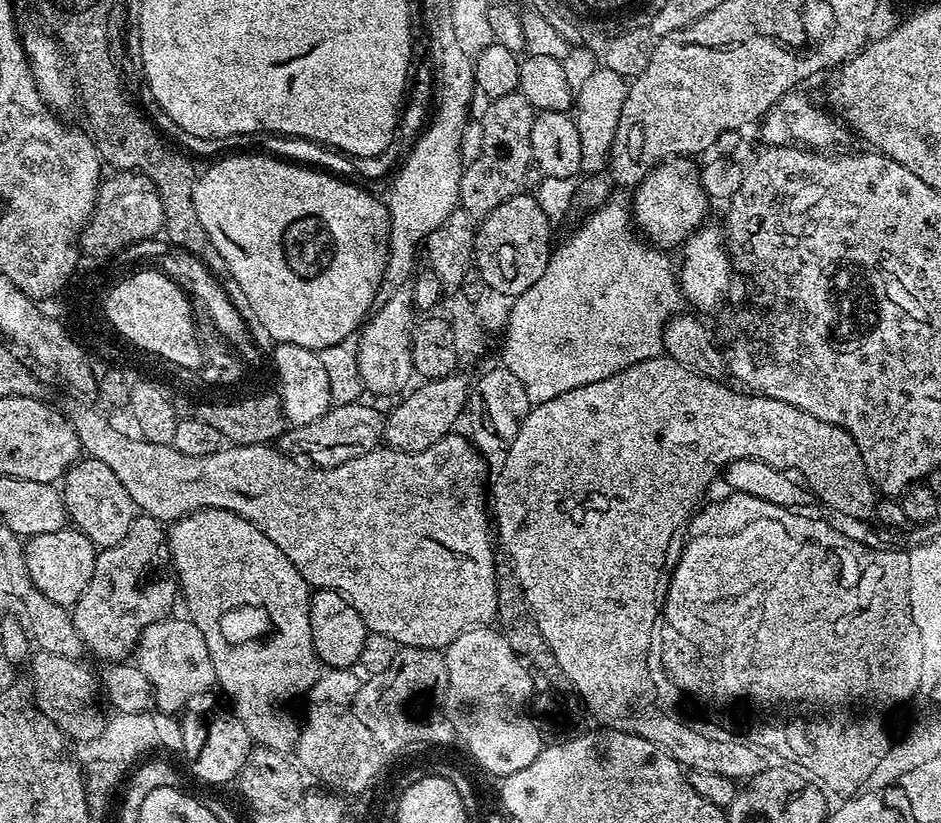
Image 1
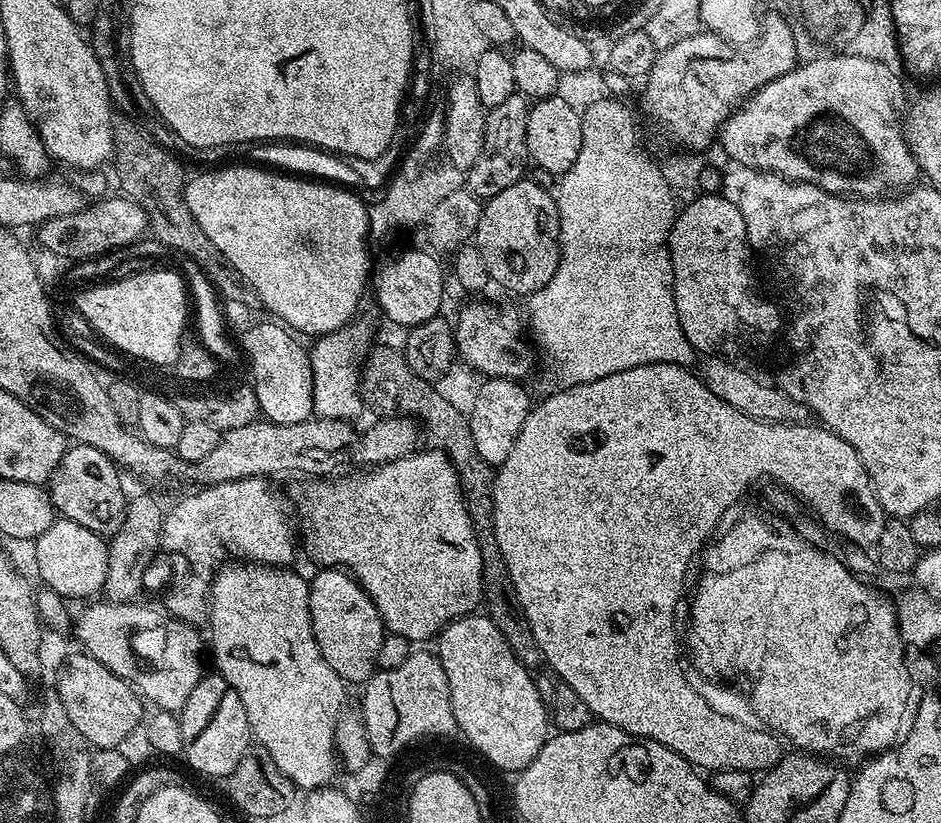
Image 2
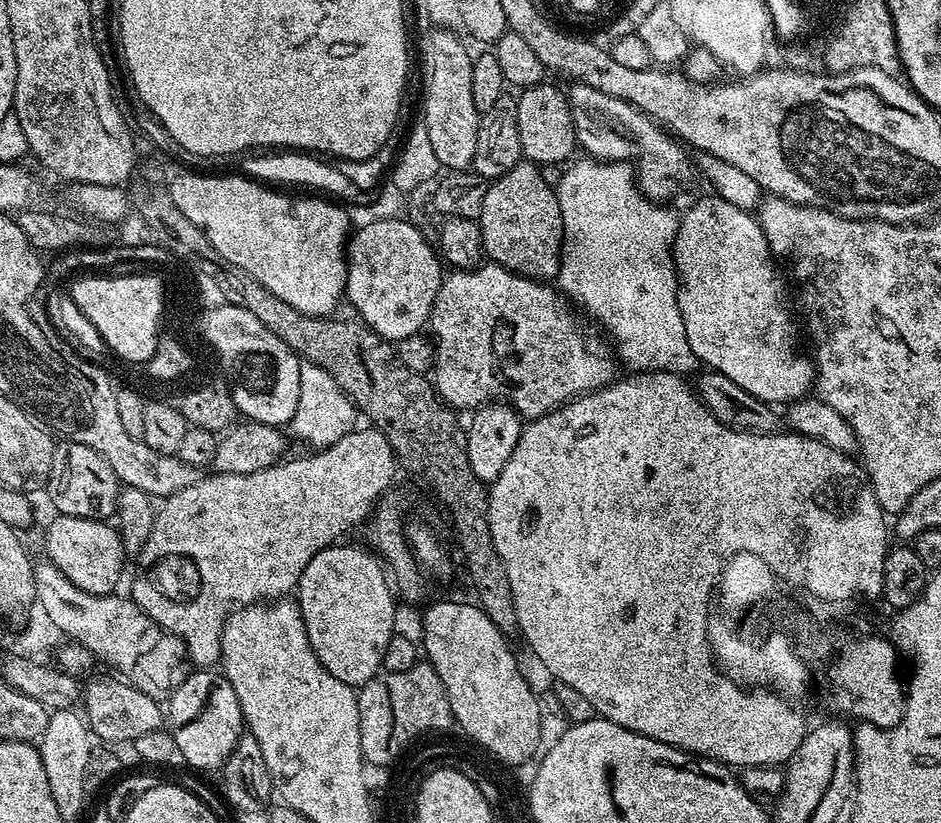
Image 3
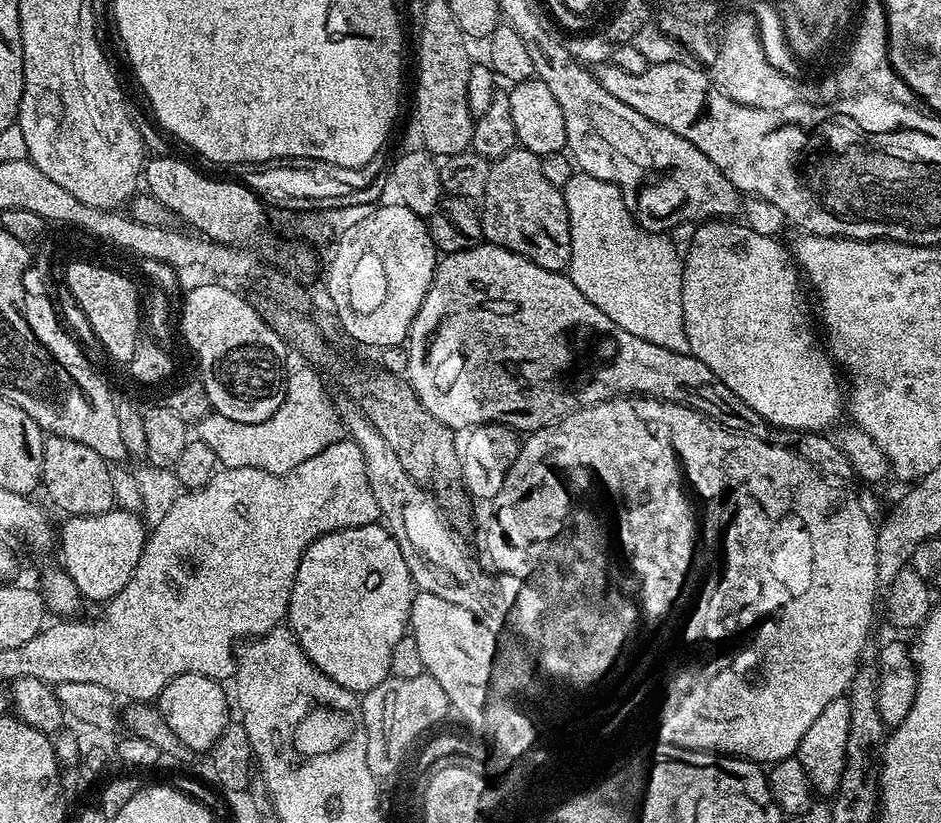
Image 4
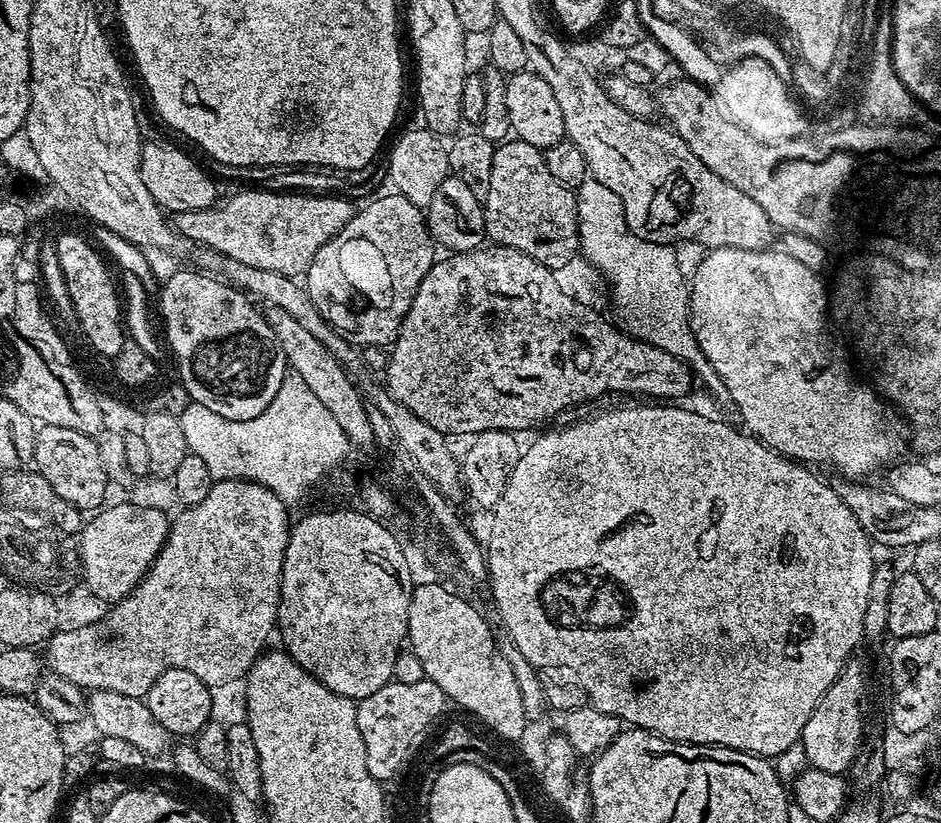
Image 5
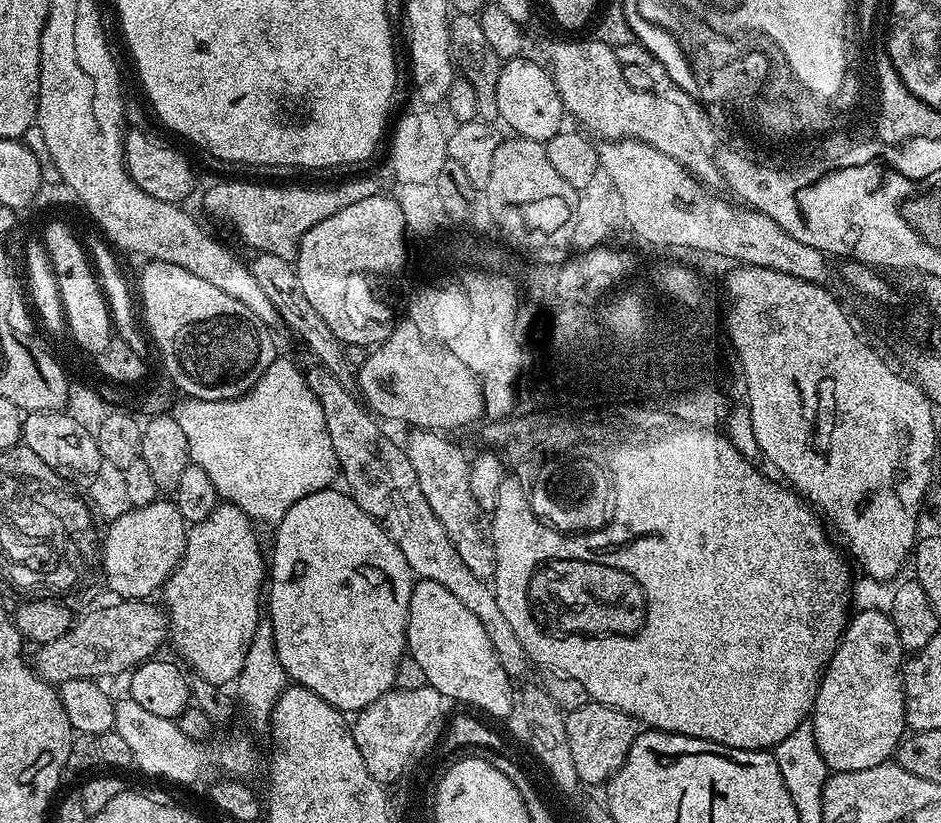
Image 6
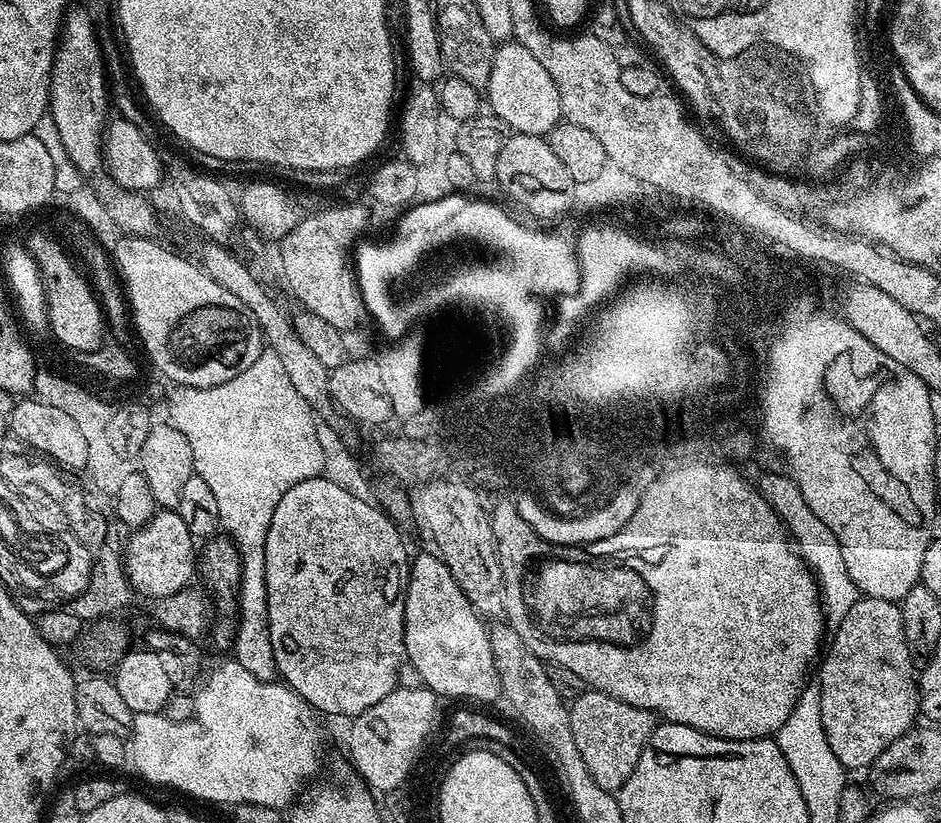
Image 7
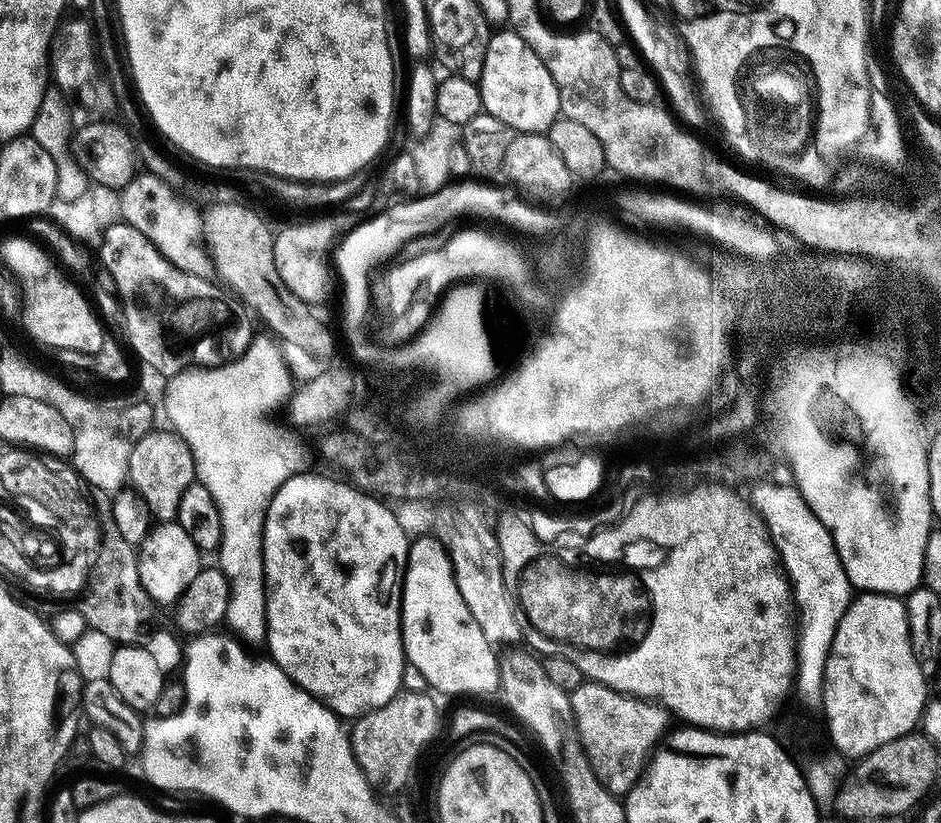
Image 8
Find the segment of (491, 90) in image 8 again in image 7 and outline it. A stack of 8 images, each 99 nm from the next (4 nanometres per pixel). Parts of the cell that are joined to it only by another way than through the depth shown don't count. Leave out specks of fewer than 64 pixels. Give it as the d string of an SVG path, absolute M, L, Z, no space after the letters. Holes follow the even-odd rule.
M504 42L497 47L486 89L486 104L492 107L489 108L491 115L497 116L513 133L544 136L562 120L554 78L546 74L542 62L530 50L515 42Z

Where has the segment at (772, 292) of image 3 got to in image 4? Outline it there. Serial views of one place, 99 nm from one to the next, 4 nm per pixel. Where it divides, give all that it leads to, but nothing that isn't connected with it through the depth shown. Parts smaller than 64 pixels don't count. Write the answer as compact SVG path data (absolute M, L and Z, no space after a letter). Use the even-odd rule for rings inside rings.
M730 220L723 221L705 221L697 228L692 236L692 240L688 246L688 252L684 256L683 280L682 280L682 314L684 315L684 325L686 326L686 338L688 339L688 352L693 356L697 356L702 362L706 362L706 366L710 366L710 370L714 370L714 374L718 374L718 378L722 378L722 382L726 382L726 386L730 386L730 390L734 390L734 394L738 394L738 398L742 398L742 402L746 402L746 406L750 406L750 410L754 410L754 414L758 414L773 428L783 428L785 432L822 432L827 433L828 427L835 422L846 408L846 396L842 391L842 384L836 381L836 372L838 376L838 368L834 363L831 355L826 351L825 345L816 341L816 332L812 329L812 324L808 321L808 308L804 305L804 300L800 297L800 274L793 262L791 253L779 243L780 240L773 236L758 234L747 225L736 223Z

